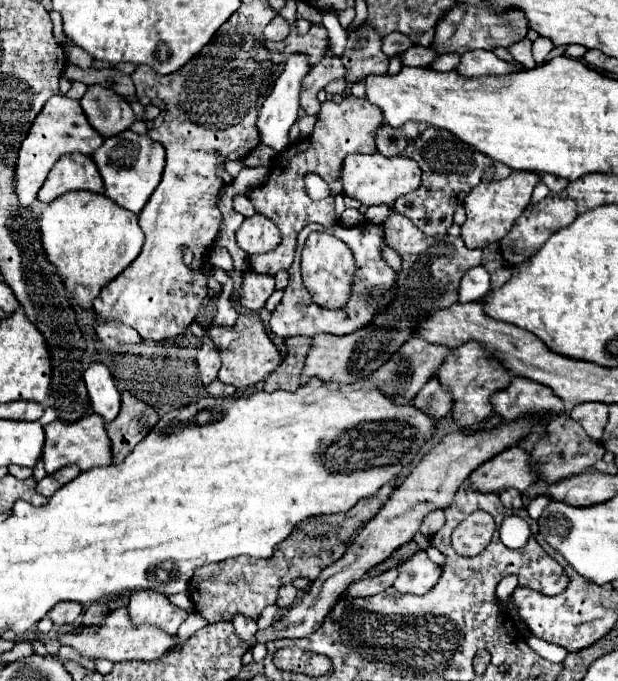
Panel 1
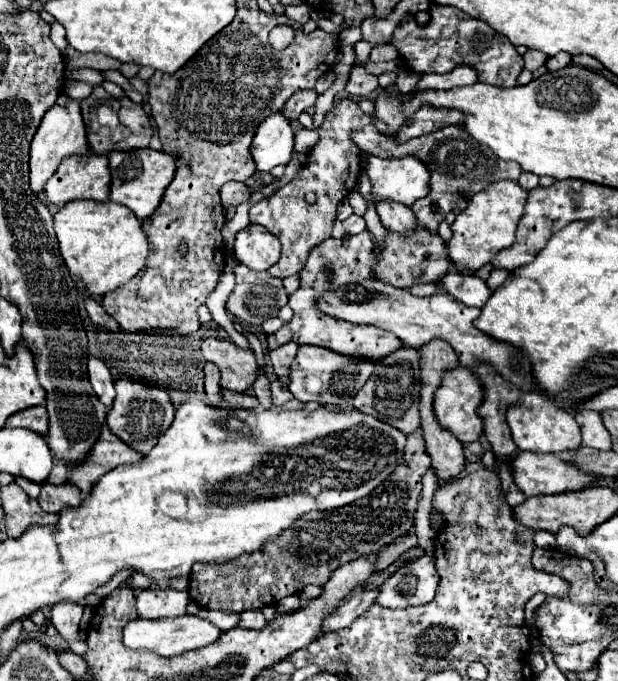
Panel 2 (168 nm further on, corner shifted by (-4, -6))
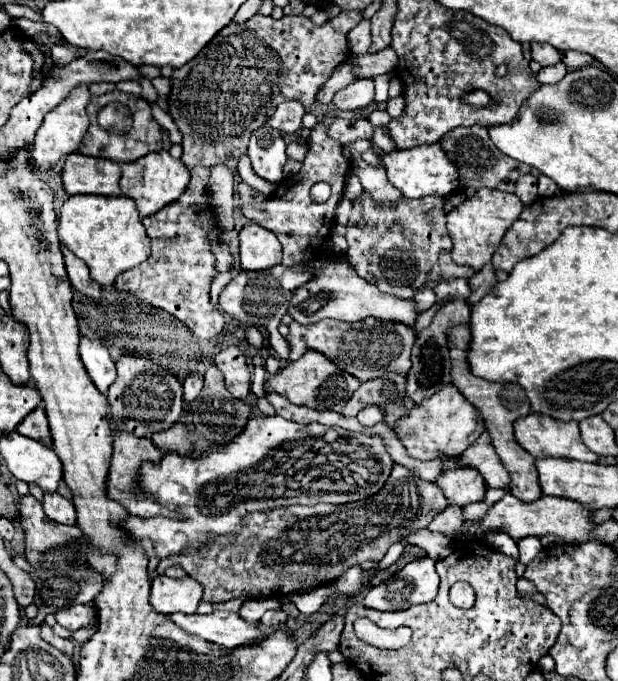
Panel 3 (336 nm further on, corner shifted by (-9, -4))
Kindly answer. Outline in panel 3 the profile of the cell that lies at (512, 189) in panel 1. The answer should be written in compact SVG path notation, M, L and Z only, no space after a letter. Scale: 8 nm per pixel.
M481 188L475 192L473 198L465 200L457 208L453 208L447 214L447 230L453 242L451 254L457 264L467 264L475 272L479 272L487 262L491 262L491 256L495 250L501 246L505 232L517 222L517 216L523 210L523 202L519 200L517 194L503 192L503 190L491 190L491 188Z

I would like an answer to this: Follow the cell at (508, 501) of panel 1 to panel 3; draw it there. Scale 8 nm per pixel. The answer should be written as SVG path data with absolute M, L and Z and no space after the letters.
M467 324L457 328L457 332L453 332L453 336L449 336L449 350L451 350L451 364L453 364L453 368L451 368L453 384L457 384L463 392L463 396L481 412L483 422L485 422L485 426L491 434L491 444L495 448L495 452L499 454L501 464L505 466L505 470L511 476L511 494L515 498L523 500L523 502L533 502L541 496L541 488L537 484L535 458L527 450L523 450L513 436L513 422L531 412L529 398L527 398L525 390L515 382L489 382L489 380L483 380L483 378L475 376L469 368L469 362L467 362L469 344L471 344L471 330L469 330Z

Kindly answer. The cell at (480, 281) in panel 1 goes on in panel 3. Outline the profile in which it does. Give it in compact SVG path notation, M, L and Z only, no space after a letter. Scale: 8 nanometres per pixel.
M453 278L453 280L443 280L441 284L437 284L437 288L433 288L437 298L445 300L445 298L461 298L461 300L469 300L471 296L471 288L469 288L469 280L465 278Z

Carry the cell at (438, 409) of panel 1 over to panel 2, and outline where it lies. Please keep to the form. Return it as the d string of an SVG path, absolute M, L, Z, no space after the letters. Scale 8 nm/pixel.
M422 430L414 432L408 436L408 446L404 454L404 462L396 466L396 470L372 492L368 498L360 498L340 510L314 510L304 514L304 518L298 518L288 530L280 532L280 536L272 538L272 542L264 544L264 550L258 550L256 554L242 554L242 558L236 558L228 564L196 564L192 566L190 574L190 584L188 592L190 598L208 610L222 610L222 612L244 612L244 610L256 610L264 606L274 606L278 604L284 596L298 594L304 586L316 584L324 586L334 570L340 566L354 562L356 558L368 556L368 554L378 554L380 548L392 544L396 538L402 538L410 534L414 526L414 514L418 510L418 498L422 492L422 474L430 468L430 458L424 450L424 440L422 440Z

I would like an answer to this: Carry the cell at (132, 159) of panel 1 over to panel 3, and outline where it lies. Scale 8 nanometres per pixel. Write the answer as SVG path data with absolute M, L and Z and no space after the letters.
M167 150L151 152L139 160L121 164L121 180L119 180L121 194L135 200L137 210L143 218L159 212L163 206L175 202L181 196L181 192L185 190L187 182L189 182L189 170L185 168L185 164L181 160L175 160Z

